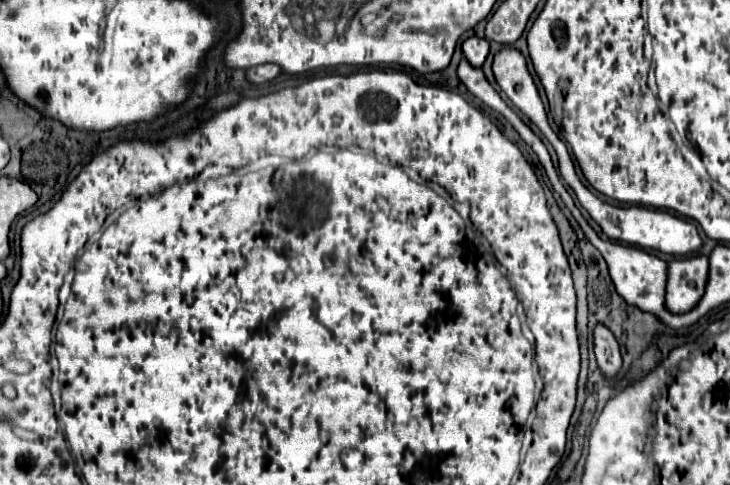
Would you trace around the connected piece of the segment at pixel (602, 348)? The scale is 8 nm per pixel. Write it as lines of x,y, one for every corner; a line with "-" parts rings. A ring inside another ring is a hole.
598,324
594,330
594,352
596,352
596,362
602,376
608,380
616,378
622,368
620,348
614,334
602,324

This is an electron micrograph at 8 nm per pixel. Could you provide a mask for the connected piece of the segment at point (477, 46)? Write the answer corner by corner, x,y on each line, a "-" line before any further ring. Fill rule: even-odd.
472,36
472,38
464,40
462,52
464,52
466,60
468,60
472,66
480,68
480,66
484,64
486,56
488,56
488,40
478,38
478,36

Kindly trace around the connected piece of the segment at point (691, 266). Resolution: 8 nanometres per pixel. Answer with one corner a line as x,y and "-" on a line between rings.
692,256
672,260
668,264
668,286
666,286
666,306
674,314
684,314
700,302
704,296
704,286
708,282
708,258

